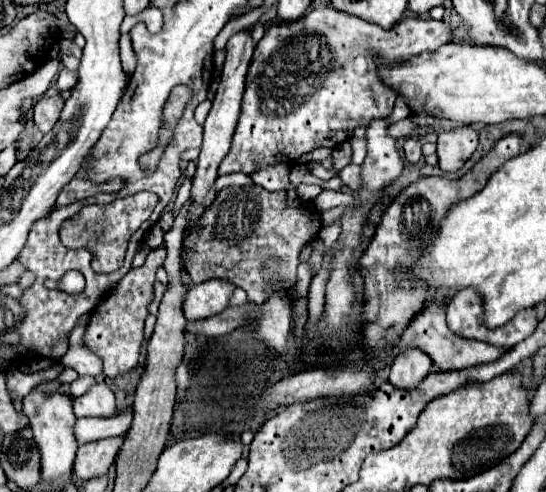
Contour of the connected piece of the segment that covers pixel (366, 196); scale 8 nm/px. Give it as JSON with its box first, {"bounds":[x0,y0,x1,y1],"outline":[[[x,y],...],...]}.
{"bounds":[355,119,403,205],"outline":[[[373,119],[367,127],[367,157],[361,167],[365,187],[361,193],[355,193],[361,205],[365,205],[375,191],[389,187],[403,171],[397,139],[387,135],[387,127],[387,119]]]}

